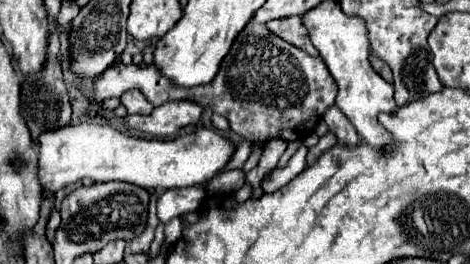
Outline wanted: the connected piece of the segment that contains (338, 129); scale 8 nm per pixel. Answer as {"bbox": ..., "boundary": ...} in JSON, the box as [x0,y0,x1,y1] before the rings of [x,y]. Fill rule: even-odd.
{"bbox":[323,106,359,146],"boundary":[[[335,106],[327,108],[327,112],[323,114],[323,120],[327,122],[329,130],[339,138],[339,142],[349,144],[349,146],[359,144],[359,136],[357,136],[357,132],[355,132],[353,124],[347,120],[345,114],[341,114],[339,108],[335,108]]]}

